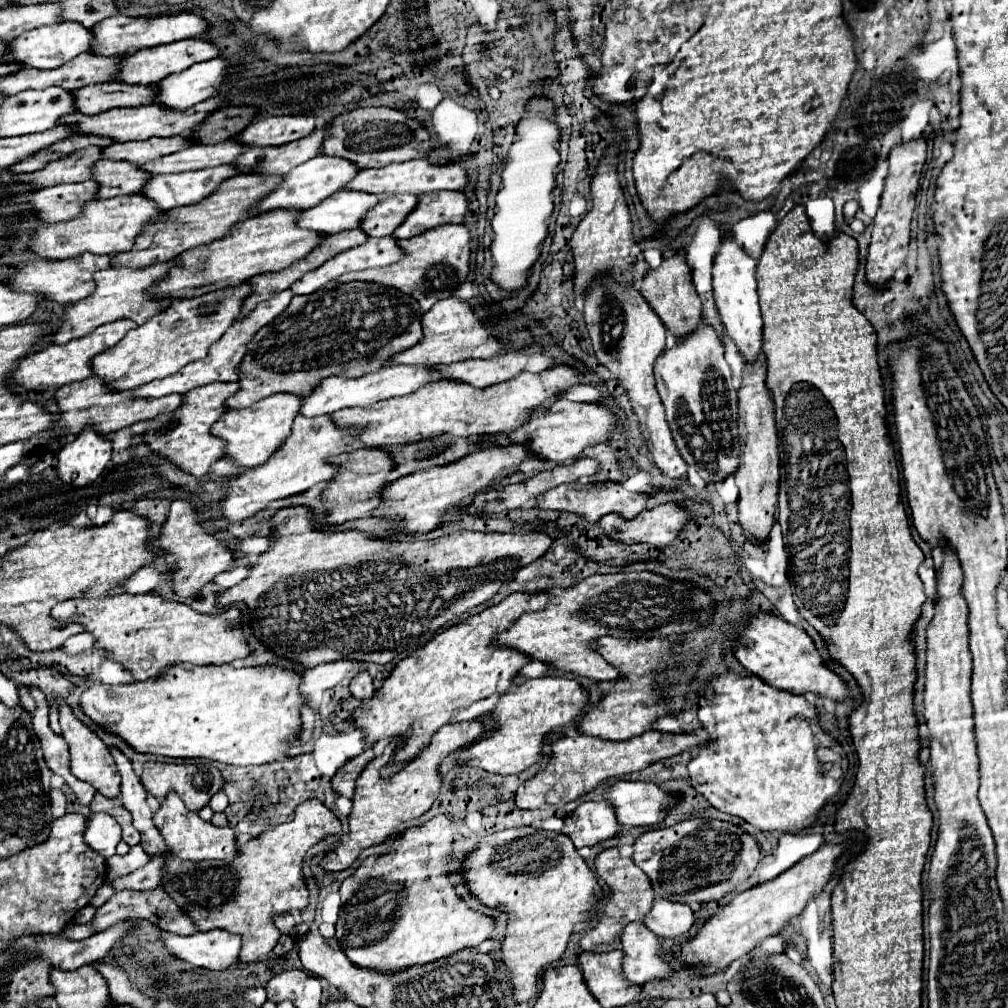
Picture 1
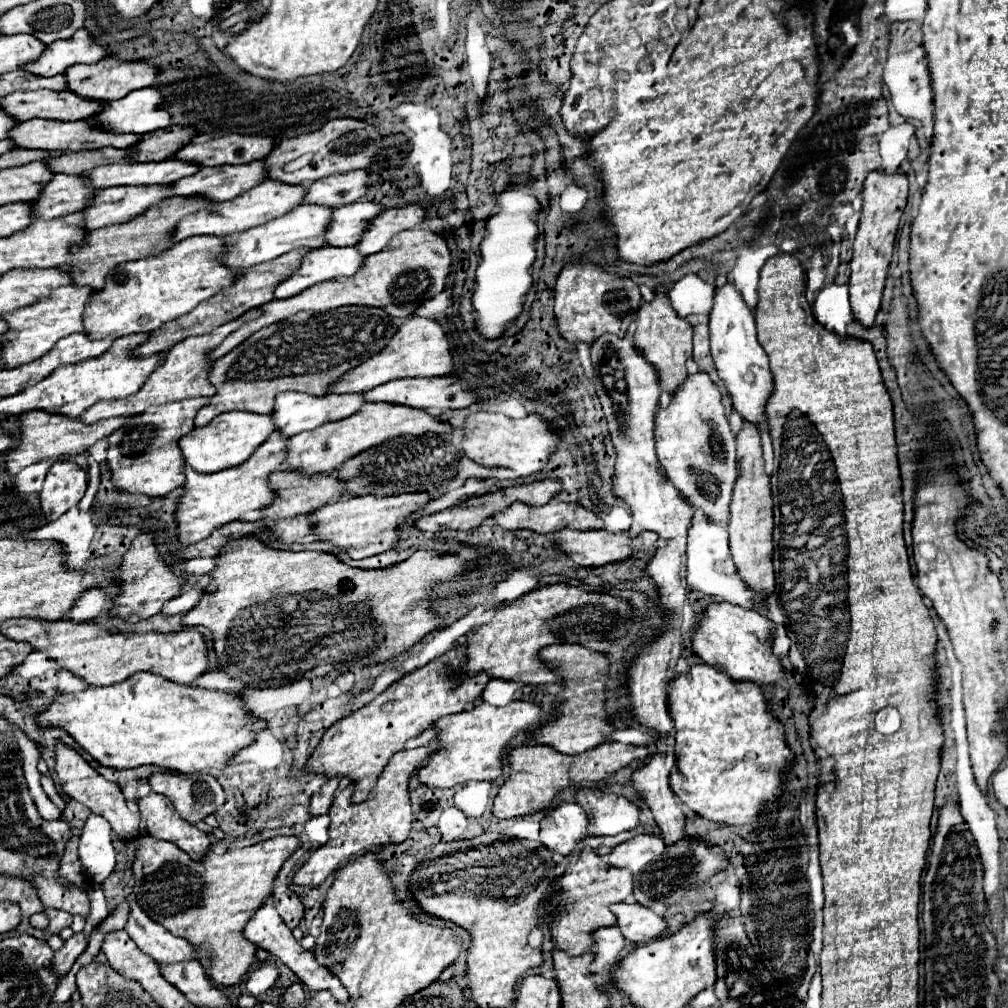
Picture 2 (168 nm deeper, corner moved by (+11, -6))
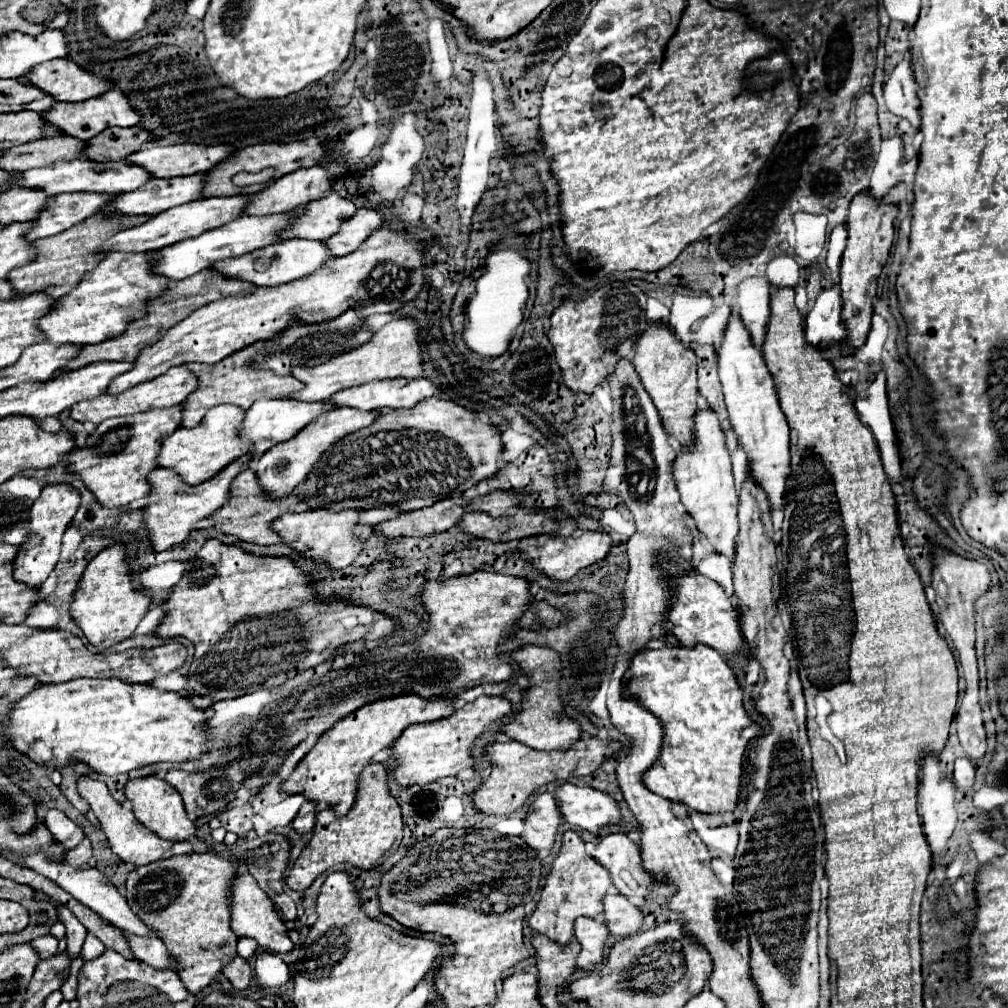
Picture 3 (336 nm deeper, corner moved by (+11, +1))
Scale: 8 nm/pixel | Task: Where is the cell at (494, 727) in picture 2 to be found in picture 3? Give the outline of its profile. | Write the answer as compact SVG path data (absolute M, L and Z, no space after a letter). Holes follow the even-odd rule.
M481 695L473 703L453 711L449 717L431 723L417 723L409 725L397 741L393 741L393 757L395 769L393 777L397 785L411 787L411 785L427 785L443 777L455 777L461 769L471 765L469 749L473 741L487 729L487 725L501 721L503 717L511 715L511 703L503 697L489 697Z

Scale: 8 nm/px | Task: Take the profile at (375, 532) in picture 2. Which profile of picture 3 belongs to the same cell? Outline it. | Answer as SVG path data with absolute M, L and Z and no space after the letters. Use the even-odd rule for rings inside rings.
M329 509L285 513L271 523L271 529L275 533L279 533L279 537L285 545L291 545L293 551L303 553L313 563L323 563L331 569L343 569L353 563L353 559L359 555L359 549L361 549L361 547L357 547L357 537L353 533L355 517L359 513L361 511L353 511L353 509L345 509L339 513L333 513Z

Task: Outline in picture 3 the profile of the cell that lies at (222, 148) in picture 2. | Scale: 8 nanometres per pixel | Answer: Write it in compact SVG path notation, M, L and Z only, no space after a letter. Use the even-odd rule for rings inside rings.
M149 145L139 153L131 153L125 161L149 169L153 177L185 177L209 171L231 153L231 145Z

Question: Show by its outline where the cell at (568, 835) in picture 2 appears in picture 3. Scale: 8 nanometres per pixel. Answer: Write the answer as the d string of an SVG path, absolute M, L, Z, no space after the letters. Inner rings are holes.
M551 793L537 795L535 801L529 805L529 811L523 821L525 829L521 833L521 839L525 841L525 845L529 845L535 851L551 849L561 823L555 797Z

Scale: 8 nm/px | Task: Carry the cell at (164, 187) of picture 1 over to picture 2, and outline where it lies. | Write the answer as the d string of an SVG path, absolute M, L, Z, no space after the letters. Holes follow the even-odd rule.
M173 184L103 188L101 192L97 192L93 204L85 208L85 228L95 230L129 222L131 218L141 216L153 204L169 198L171 192Z

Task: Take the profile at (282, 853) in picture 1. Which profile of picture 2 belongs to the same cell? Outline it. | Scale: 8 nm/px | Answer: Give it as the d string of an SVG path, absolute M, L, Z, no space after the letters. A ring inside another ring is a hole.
M141 832L137 840L129 840L129 844L133 846L133 858L135 858L133 860L135 900L155 922L159 922L171 934L181 936L189 940L191 944L205 950L199 954L198 961L205 968L209 978L213 978L217 984L223 984L223 986L237 984L243 978L243 974L251 968L251 964L255 962L255 950L257 950L253 942L243 938L243 928L251 920L251 916L265 904L265 900L271 898L273 880L277 878L277 872L281 870L285 860L301 846L301 840L297 836L275 836L275 838L257 842L247 848L225 852L221 856L209 852L205 862L193 862L175 844L157 842L155 838L147 834L149 832Z

